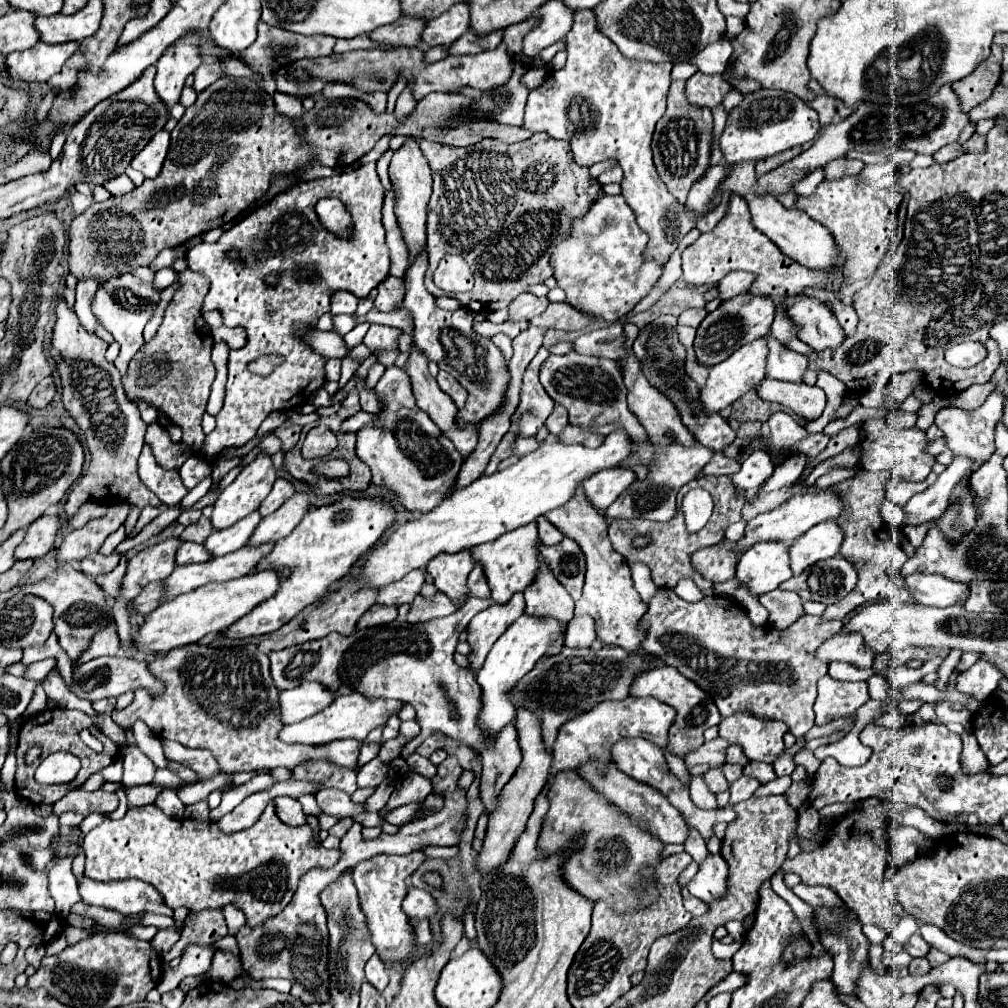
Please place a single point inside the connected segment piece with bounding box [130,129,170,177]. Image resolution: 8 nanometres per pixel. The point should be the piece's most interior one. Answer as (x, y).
(149, 160)

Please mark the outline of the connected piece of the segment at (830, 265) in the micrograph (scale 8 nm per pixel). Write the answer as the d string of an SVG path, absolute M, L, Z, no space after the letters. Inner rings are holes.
M750 193L744 199L748 201L752 223L756 225L756 229L768 235L786 257L804 265L806 269L836 269L836 253L840 253L840 249L836 249L836 241L832 241L832 235L824 225L812 221L804 211L782 207L780 201L770 195L758 197Z

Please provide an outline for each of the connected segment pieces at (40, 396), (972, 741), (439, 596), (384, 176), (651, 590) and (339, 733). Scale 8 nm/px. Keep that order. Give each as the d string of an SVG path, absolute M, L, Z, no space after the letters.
M48 375L48 377L44 377L44 379L34 387L34 391L32 391L30 397L28 397L28 403L30 403L32 407L46 407L46 405L52 401L54 395L56 395L54 377Z
M965 730L961 734L964 739L964 751L962 751L962 765L966 773L980 773L988 769L988 759L984 757L984 751L980 751L980 745L976 745L976 737L970 731Z
M436 593L434 597L418 595L412 601L412 609L410 609L406 621L430 621L430 619L436 619L436 617L452 615L456 609L458 607L444 593Z
M388 149L388 151L378 159L378 177L380 177L380 181L382 181L384 187L386 187L386 183L390 183L390 177L388 177L390 157L392 157L392 149Z
M630 565L630 569L632 569L632 581L634 581L634 587L636 587L636 591L640 593L640 597L642 597L642 601L648 605L650 603L650 597L652 595L656 595L656 585L654 585L654 581L650 579L650 569L646 567L646 565Z
M348 693L344 697L338 697L328 709L300 721L294 725L286 725L280 731L280 739L286 743L308 743L308 745L320 745L320 743L330 743L334 739L344 739L344 737L354 737L354 739L366 739L366 735L376 729L384 727L392 715L398 715L398 711L404 707L404 701L396 699L372 699L372 697L360 697L360 693Z

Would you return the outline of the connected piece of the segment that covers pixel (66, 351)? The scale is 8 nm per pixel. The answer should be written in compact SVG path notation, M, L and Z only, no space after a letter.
M60 301L58 309L56 309L56 325L54 325L54 339L52 339L52 357L58 365L58 373L62 377L62 399L64 399L64 407L68 409L68 413L78 421L82 435L84 435L84 443L90 451L90 465L86 467L84 475L80 477L80 481L72 487L72 493L66 501L66 513L72 517L78 513L78 509L86 503L86 501L124 501L130 507L138 507L140 511L144 507L162 507L162 501L156 497L156 493L148 491L148 487L140 481L138 477L138 455L142 451L142 443L144 443L144 433L146 433L146 423L140 417L140 411L136 407L134 401L128 399L128 395L124 393L124 387L120 383L120 375L116 371L116 367L112 363L108 363L104 359L104 353L108 349L108 343L102 341L96 335L90 335L78 321L76 313L70 311L66 307L64 301Z

